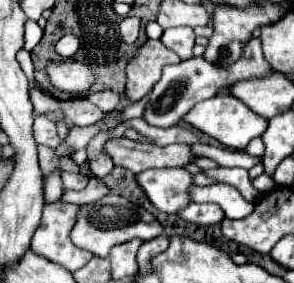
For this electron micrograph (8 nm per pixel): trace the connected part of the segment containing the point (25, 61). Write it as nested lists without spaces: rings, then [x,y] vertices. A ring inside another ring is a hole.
[[[19,50],[19,54],[17,54],[17,60],[19,60],[19,66],[21,66],[21,70],[25,72],[25,76],[29,78],[29,82],[35,82],[35,88],[37,90],[41,90],[43,94],[47,94],[49,98],[53,98],[53,94],[49,92],[49,90],[45,90],[45,88],[41,88],[41,84],[35,80],[35,76],[33,76],[33,62],[31,62],[31,56],[29,56],[29,52],[25,52],[25,50]]]

